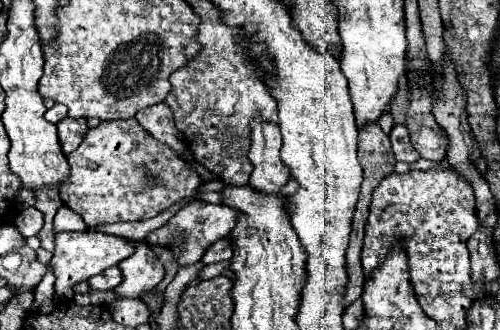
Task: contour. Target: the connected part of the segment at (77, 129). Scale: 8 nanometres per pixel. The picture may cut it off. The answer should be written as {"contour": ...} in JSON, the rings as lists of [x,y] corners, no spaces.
{"contour":[[[66,118],[66,120],[62,120],[58,124],[58,140],[62,144],[64,154],[74,152],[80,146],[80,142],[86,136],[88,130],[90,128],[86,124],[86,118]]]}

